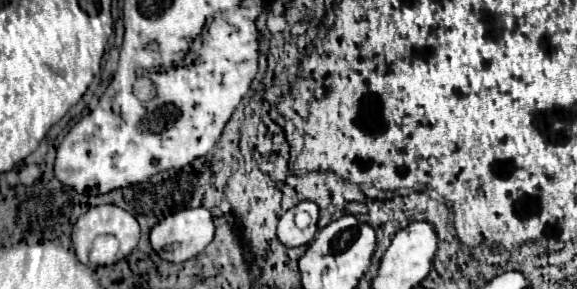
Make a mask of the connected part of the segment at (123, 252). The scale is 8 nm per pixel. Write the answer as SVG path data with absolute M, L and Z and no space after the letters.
M112 204L96 206L82 214L72 228L72 244L82 264L88 264L88 256L96 236L114 236L120 242L120 260L126 258L140 240L140 226L136 218Z

